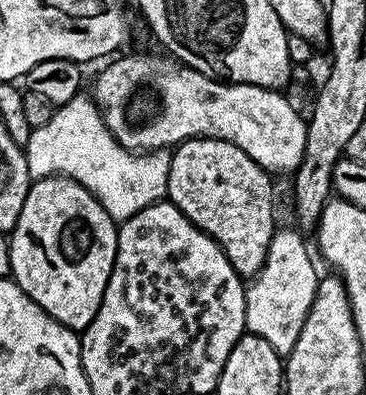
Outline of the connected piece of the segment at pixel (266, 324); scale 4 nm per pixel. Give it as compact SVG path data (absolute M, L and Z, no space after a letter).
M276 229L273 240L269 240L269 252L265 264L258 274L250 279L245 296L246 333L261 336L280 356L293 352L301 328L305 328L305 316L313 308L313 296L318 290L320 272L315 271L315 262L307 251L307 242L298 229Z

